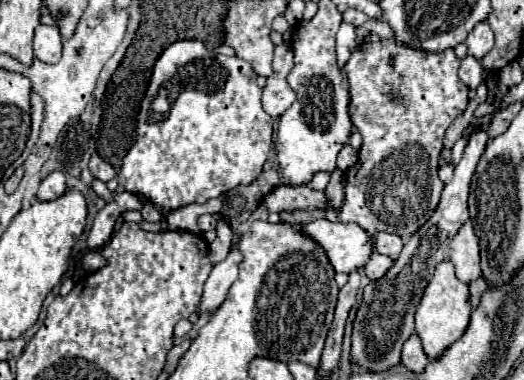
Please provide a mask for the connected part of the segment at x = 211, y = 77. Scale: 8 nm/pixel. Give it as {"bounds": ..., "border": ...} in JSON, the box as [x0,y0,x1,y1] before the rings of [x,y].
{"bounds":[118,39,272,213],"border":[[[194,39],[172,43],[156,59],[156,65],[152,69],[152,77],[150,77],[148,89],[146,89],[146,93],[144,93],[144,97],[140,101],[140,109],[138,109],[136,141],[134,141],[134,145],[130,147],[130,151],[122,159],[122,165],[118,169],[118,185],[122,185],[126,191],[130,191],[134,195],[142,195],[144,199],[152,201],[164,213],[170,213],[174,209],[186,207],[188,203],[206,203],[208,199],[218,197],[218,195],[234,189],[236,185],[248,185],[248,183],[252,183],[258,177],[258,173],[262,171],[262,165],[264,165],[264,161],[266,161],[266,157],[270,153],[270,147],[272,147],[272,117],[262,109],[262,105],[260,105],[260,93],[262,93],[262,89],[256,85],[256,73],[250,67],[250,63],[246,63],[244,59],[218,55],[212,49],[208,49],[204,43],[194,41]]]}

